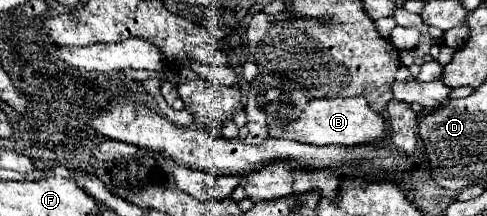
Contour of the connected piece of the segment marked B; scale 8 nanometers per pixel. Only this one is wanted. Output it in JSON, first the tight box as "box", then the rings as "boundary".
{"box":[268,96,384,146],"boundary":[[[354,96],[354,98],[334,98],[334,100],[310,100],[306,110],[300,118],[294,122],[272,126],[268,132],[272,138],[288,138],[302,144],[314,144],[314,146],[358,146],[358,144],[370,144],[384,136],[384,120],[380,114],[376,114],[366,98]]]}

